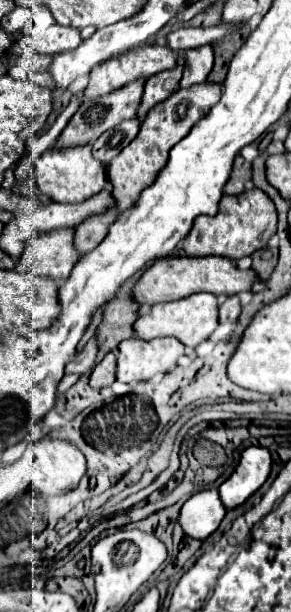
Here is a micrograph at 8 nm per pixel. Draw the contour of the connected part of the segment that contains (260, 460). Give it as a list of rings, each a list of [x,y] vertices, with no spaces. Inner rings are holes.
[[[248,447],[242,453],[238,469],[220,485],[220,497],[228,509],[242,505],[256,493],[270,475],[272,455],[266,447]]]

